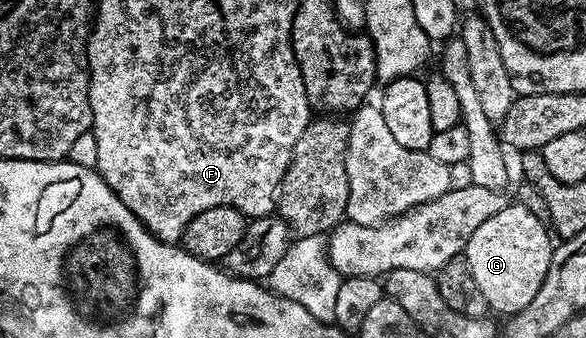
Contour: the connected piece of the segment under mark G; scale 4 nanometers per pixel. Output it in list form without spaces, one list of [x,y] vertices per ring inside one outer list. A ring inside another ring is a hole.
[[[514,202],[488,218],[469,238],[464,259],[493,313],[514,315],[536,298],[551,265],[554,241],[550,236],[551,231],[544,222]]]

